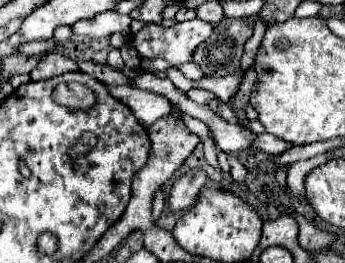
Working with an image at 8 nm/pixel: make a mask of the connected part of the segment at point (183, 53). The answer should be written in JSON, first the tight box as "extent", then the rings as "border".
{"extent":[133,18,213,66],"border":[[[199,18],[177,22],[171,28],[149,24],[133,36],[133,46],[141,58],[163,58],[173,66],[191,62],[195,48],[213,32],[213,24]]]}

